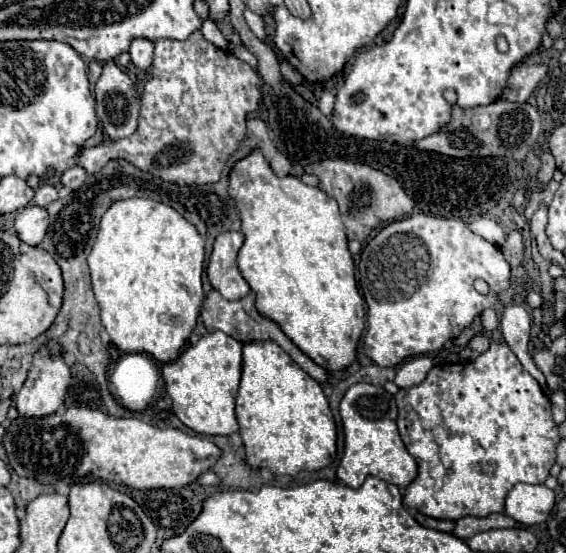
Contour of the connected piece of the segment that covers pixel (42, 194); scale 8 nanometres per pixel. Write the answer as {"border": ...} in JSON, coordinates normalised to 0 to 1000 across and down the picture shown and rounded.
{"border":[[[74,335],[64,342],[64,353],[57,356],[53,371],[67,371],[67,374],[81,374],[88,363],[95,363],[102,356],[102,345],[92,335]]]}

